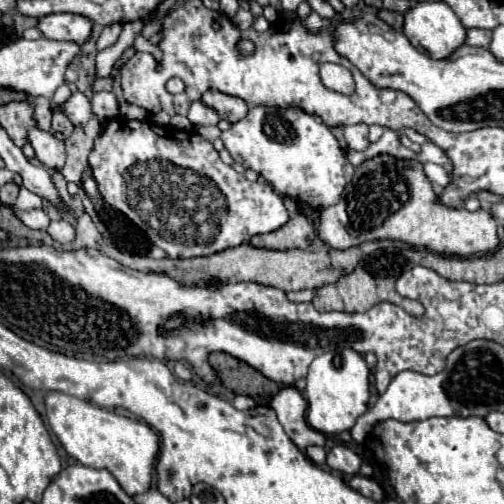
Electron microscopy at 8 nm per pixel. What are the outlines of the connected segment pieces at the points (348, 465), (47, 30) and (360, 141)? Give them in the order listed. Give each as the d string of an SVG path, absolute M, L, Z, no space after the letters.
M335 445L329 453L327 453L327 465L335 471L341 471L345 475L355 475L361 467L361 457L357 453L353 453L349 447L345 445Z
M55 13L55 15L45 15L39 19L39 31L47 39L55 41L73 41L77 45L83 45L91 37L93 23L83 17L83 15L73 15L73 13Z
M365 123L347 125L347 127L343 127L343 133L345 133L345 141L347 141L349 149L353 149L353 151L367 149L369 141L367 141L367 125Z

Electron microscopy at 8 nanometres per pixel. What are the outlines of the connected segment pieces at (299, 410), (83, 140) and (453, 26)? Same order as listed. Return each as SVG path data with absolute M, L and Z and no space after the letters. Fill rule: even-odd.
M295 387L281 389L271 399L269 405L275 409L277 419L283 425L285 433L291 437L291 441L301 451L305 451L309 445L323 445L325 443L325 435L307 425L307 421L305 421L307 401L303 399L303 395Z
M93 115L87 125L75 127L73 135L65 141L67 163L63 169L59 169L61 175L65 177L65 181L73 181L73 183L81 181L81 173L87 167L87 157L91 153L91 145L95 141L95 137L101 133L101 129L103 129L103 121Z
M435 1L435 3L415 3L405 13L403 33L405 33L405 37L411 41L411 45L415 49L423 49L423 53L427 53L433 59L449 57L459 45L465 43L465 27L461 25L461 21L453 13L453 9L447 3L443 3L443 1Z

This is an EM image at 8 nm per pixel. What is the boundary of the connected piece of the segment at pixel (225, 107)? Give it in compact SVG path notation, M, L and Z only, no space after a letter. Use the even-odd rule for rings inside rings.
M207 91L201 101L215 109L219 113L221 119L229 121L229 123L235 123L235 121L241 121L245 115L247 115L247 105L243 99L239 97L231 97L231 95L225 95L225 93L219 93L219 91Z

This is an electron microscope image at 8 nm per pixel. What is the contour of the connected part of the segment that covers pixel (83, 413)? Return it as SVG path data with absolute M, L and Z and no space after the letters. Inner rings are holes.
M49 391L45 395L45 409L51 431L73 459L95 469L107 469L127 495L139 495L149 489L153 463L159 451L159 437L147 423L117 415L85 399L57 391Z

